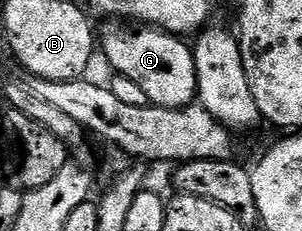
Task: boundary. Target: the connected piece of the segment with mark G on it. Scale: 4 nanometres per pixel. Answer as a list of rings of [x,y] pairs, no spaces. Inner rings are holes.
[[[110,21],[107,24],[100,31],[100,50],[107,55],[117,74],[130,78],[135,85],[140,85],[140,89],[144,89],[151,105],[180,109],[191,106],[197,100],[194,52],[185,38],[149,25],[135,29],[122,21]]]

